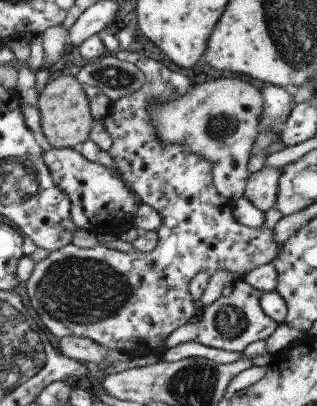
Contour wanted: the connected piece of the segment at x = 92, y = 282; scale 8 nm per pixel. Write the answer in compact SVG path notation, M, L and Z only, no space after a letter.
M119 50L115 55L119 60L125 60L137 65L137 67L145 73L145 85L143 85L137 93L127 95L127 97L123 97L123 99L119 99L119 101L115 102L111 113L105 117L105 120L102 123L113 142L109 153L111 157L115 159L115 163L117 163L117 167L119 167L119 173L121 173L124 181L127 184L130 184L131 189L133 189L134 193L141 199L142 203L155 207L155 209L161 213L163 223L161 228L157 231L159 235L159 244L154 251L149 253L143 253L137 250L123 253L113 251L107 247L103 247L103 245L97 245L97 247L91 247L91 249L81 249L72 244L67 245L62 249L53 251L44 261L41 261L36 265L33 275L31 275L31 279L26 283L27 296L31 301L32 307L36 311L39 311L43 324L49 329L53 336L60 339L67 336L85 337L95 341L95 343L99 343L99 345L105 347L105 349L119 349L120 351L125 351L133 358L149 355L155 355L158 358L161 358L168 349L167 341L170 339L170 336L189 323L194 315L197 315L198 313L198 310L195 309L195 305L193 305L195 299L193 299L191 293L189 293L189 283L193 281L193 277L195 277L199 271L209 271L209 277L215 275L217 271L223 271L223 269L233 271L233 273L245 273L245 275L247 275L249 271L254 271L263 265L274 263L275 259L278 259L279 255L281 255L283 247L279 247L279 243L275 241L275 231L273 231L273 229L263 226L261 228L247 227L241 224L238 219L235 219L235 201L219 194L218 188L215 187L214 183L214 168L211 161L207 161L207 159L201 157L201 155L187 151L183 145L163 145L163 143L159 141L157 131L155 131L153 121L151 121L151 103L153 103L153 101L155 101L155 103L173 101L175 97L185 95L185 91L191 91L197 84L191 81L191 77L187 75L187 72L181 72L181 69L179 71L173 71L173 69L169 69L166 64L163 64L154 58L139 53L131 53L131 51Z

